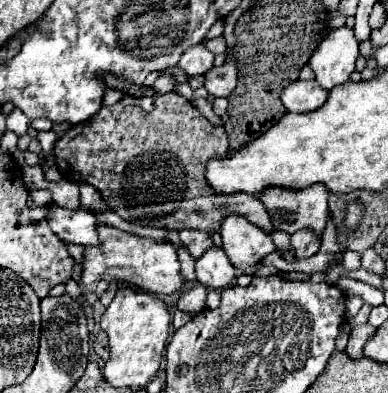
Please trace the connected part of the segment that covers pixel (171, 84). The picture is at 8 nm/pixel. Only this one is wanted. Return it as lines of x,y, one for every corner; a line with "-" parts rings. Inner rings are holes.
162,75
159,76
153,84
153,89
158,94
172,92
175,88
175,80
172,76

